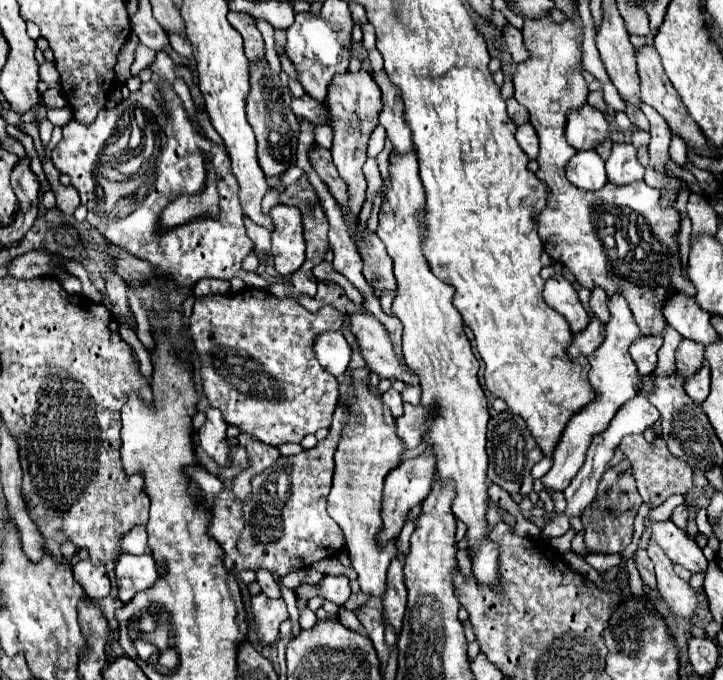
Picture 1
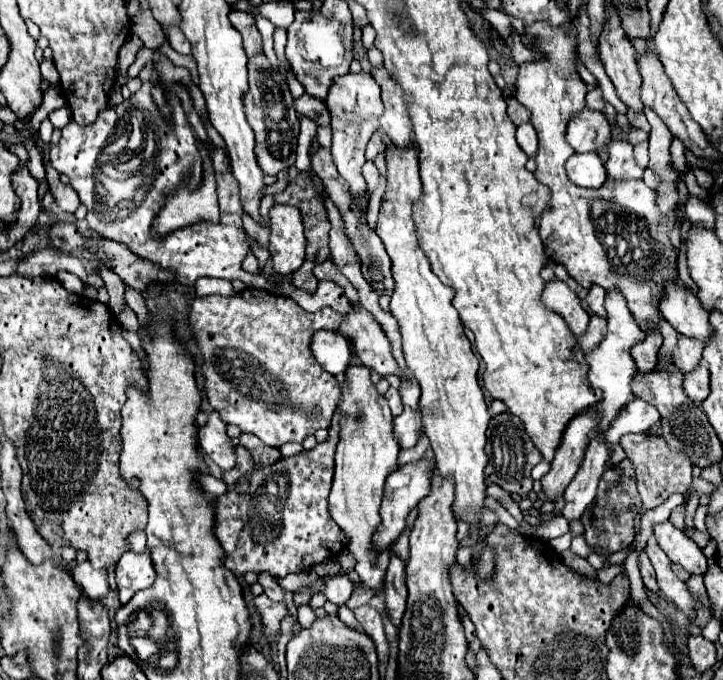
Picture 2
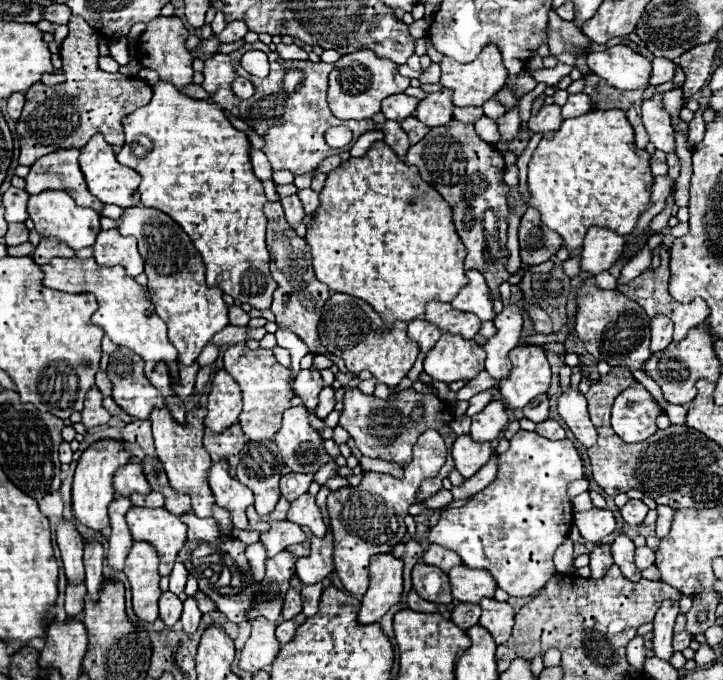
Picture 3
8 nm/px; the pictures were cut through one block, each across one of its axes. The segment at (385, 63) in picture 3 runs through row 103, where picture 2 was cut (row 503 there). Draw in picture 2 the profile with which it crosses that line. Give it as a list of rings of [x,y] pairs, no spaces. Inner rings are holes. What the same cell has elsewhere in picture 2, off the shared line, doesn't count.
[[[350,366],[346,370],[346,392],[340,400],[342,408],[342,430],[340,442],[336,448],[336,470],[332,492],[328,496],[328,512],[338,522],[348,538],[348,550],[354,556],[354,570],[360,576],[360,584],[374,594],[384,590],[384,576],[390,564],[390,556],[394,554],[392,546],[386,550],[376,550],[372,544],[372,536],[378,530],[380,520],[380,502],[384,492],[384,482],[390,472],[398,468],[398,454],[402,446],[394,438],[392,432],[392,414],[384,398],[376,392],[370,382],[370,368]]]

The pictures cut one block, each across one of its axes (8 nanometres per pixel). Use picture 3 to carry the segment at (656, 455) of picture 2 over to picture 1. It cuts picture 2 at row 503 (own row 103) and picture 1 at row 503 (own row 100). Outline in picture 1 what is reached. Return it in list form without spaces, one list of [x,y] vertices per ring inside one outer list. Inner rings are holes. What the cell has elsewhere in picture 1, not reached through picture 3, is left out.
[[[642,434],[626,436],[626,438],[622,438],[620,448],[626,454],[626,458],[630,460],[632,470],[634,470],[634,478],[638,484],[638,492],[640,492],[644,504],[648,504],[650,508],[660,506],[672,494],[690,492],[690,488],[692,488],[690,464],[686,464],[684,460],[678,460],[674,454],[670,454],[670,450],[666,448],[666,442],[660,436],[656,436],[654,442],[646,442],[646,438]]]

